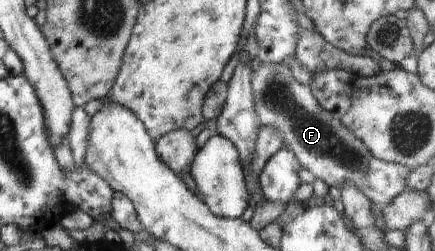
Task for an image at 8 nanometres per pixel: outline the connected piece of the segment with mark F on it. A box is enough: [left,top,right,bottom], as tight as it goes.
[251,62,412,209]

